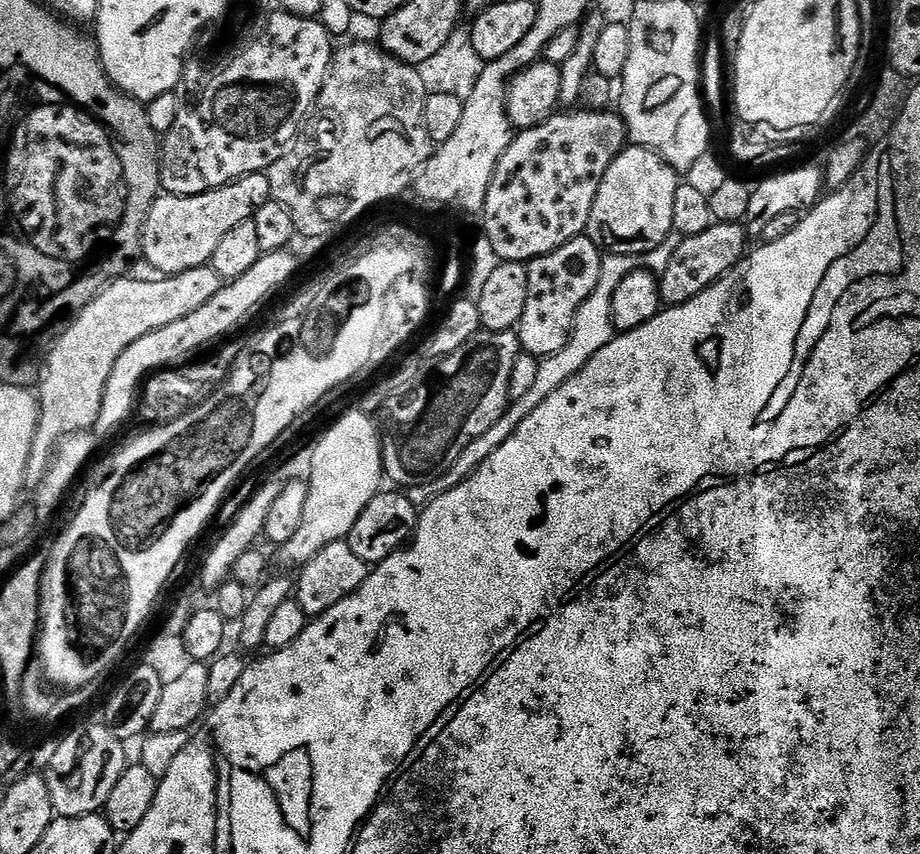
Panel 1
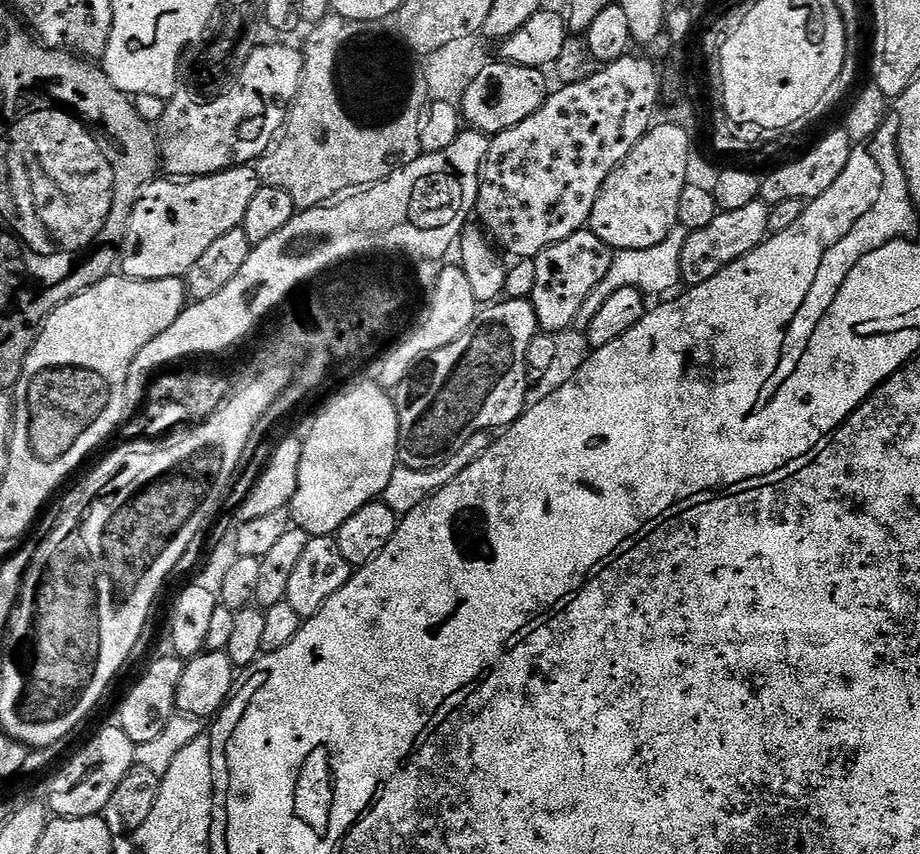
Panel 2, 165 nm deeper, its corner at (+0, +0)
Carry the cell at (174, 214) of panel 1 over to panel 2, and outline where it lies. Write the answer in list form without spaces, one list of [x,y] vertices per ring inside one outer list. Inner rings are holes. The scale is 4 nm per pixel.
[[[255,167],[231,168],[209,176],[191,178],[157,178],[144,188],[128,219],[123,245],[118,253],[118,264],[123,275],[132,280],[161,280],[162,278],[187,277],[190,266],[202,258],[202,253],[217,238],[230,230],[241,227],[246,210],[261,187]]]

